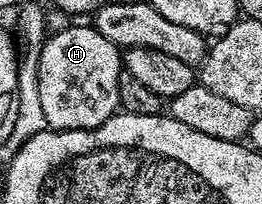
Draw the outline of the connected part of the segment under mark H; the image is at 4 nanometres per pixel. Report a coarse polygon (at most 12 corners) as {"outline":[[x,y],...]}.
{"outline":[[92,25],[50,33],[47,127],[94,130],[120,107],[122,51]]}

